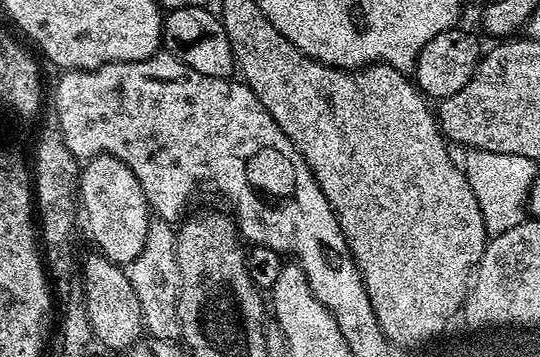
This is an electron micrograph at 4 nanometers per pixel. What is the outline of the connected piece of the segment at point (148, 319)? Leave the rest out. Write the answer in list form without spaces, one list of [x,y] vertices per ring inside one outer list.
[[[153,219],[148,225],[146,246],[142,254],[127,265],[126,273],[134,293],[138,296],[141,316],[147,335],[154,339],[175,341],[180,336],[180,322],[176,318],[176,299],[180,297],[180,271],[176,257],[177,229],[167,220]]]

